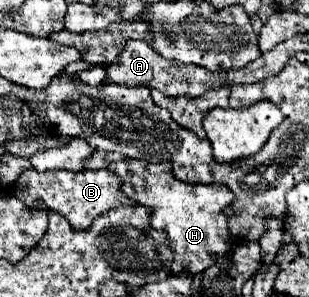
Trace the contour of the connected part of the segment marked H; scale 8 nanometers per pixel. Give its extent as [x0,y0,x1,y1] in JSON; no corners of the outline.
[108,159,232,273]

